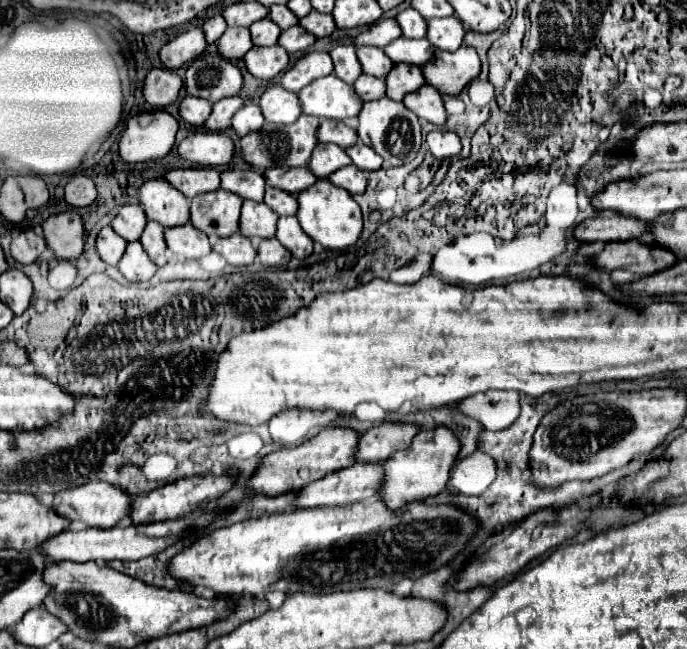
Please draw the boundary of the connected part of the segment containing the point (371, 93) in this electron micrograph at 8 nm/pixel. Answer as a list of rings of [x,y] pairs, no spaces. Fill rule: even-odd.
[[[361,74],[359,80],[353,84],[355,90],[359,92],[359,96],[367,102],[367,100],[375,100],[375,98],[383,98],[387,92],[387,84],[383,78],[377,76],[369,76],[369,74]]]

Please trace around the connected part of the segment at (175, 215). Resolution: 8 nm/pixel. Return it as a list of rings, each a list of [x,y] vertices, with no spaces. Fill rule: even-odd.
[[[165,178],[147,180],[139,188],[139,200],[147,218],[163,224],[165,228],[183,226],[189,222],[189,200]]]

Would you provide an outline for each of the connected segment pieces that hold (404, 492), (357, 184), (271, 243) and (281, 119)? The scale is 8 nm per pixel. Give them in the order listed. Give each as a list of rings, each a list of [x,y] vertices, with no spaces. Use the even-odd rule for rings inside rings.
[[[435,426],[431,430],[421,430],[409,448],[395,452],[395,456],[387,458],[383,468],[385,468],[385,484],[381,488],[381,496],[385,498],[387,506],[391,510],[399,510],[403,504],[411,500],[421,500],[435,496],[445,490],[449,470],[453,462],[457,460],[457,454],[461,450],[459,438],[453,434],[449,426]]]
[[[349,164],[349,166],[343,166],[339,172],[333,172],[329,176],[329,180],[335,184],[335,186],[341,186],[345,188],[349,194],[363,194],[365,192],[365,186],[367,186],[367,176],[361,168],[355,168],[355,164]]]
[[[277,238],[261,240],[257,252],[259,252],[259,260],[265,266],[281,266],[281,264],[287,264],[291,260],[291,252]]]
[[[273,86],[261,96],[261,110],[267,122],[293,124],[301,116],[299,96],[281,86]]]

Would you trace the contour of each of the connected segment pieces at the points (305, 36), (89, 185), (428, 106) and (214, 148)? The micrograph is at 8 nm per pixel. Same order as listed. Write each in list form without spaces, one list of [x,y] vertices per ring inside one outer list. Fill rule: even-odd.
[[[291,26],[287,30],[283,30],[283,36],[279,38],[279,46],[283,46],[289,54],[295,52],[305,52],[309,46],[313,46],[317,38],[313,34],[309,34],[303,26]]]
[[[79,174],[75,176],[67,186],[65,186],[65,200],[75,206],[75,208],[83,208],[83,206],[89,206],[93,204],[97,198],[97,188],[95,188],[95,182],[85,176],[85,174]]]
[[[425,84],[421,86],[417,92],[411,92],[405,96],[403,100],[407,104],[407,108],[411,108],[419,118],[431,122],[431,124],[445,124],[447,122],[447,112],[445,112],[445,104],[443,104],[443,96],[441,92],[431,86]]]
[[[191,132],[177,148],[187,162],[201,166],[223,166],[233,160],[235,146],[225,132]]]

